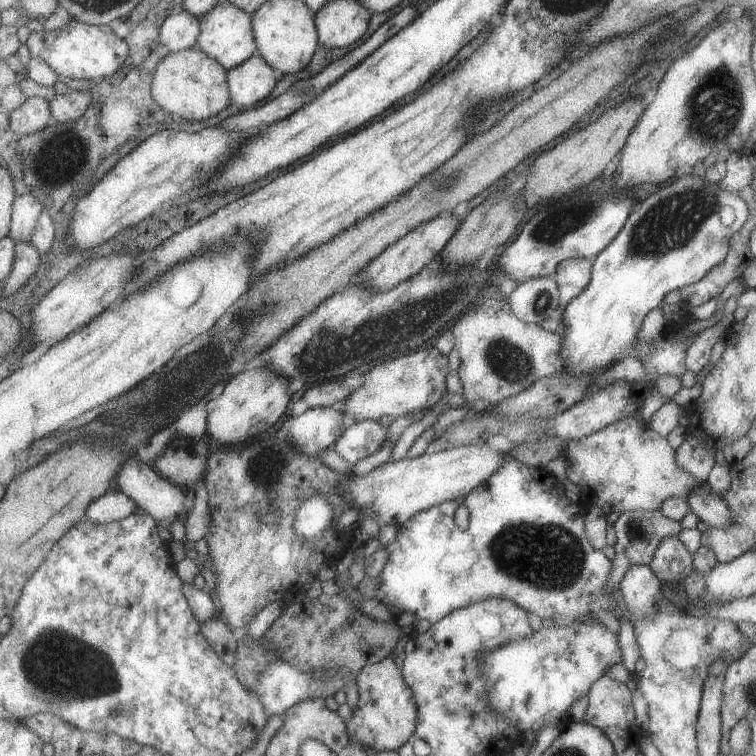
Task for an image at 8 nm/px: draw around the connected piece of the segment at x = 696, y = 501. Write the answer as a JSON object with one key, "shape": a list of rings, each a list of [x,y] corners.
{"shape":[[[699,484],[695,490],[689,492],[685,499],[690,512],[697,516],[697,519],[708,526],[715,528],[725,528],[733,524],[733,514],[725,505],[721,498],[705,484]]]}

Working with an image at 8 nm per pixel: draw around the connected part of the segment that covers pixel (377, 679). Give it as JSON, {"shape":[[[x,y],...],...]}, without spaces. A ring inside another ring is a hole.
{"shape":[[[393,657],[369,665],[357,676],[360,699],[348,721],[349,733],[355,742],[373,748],[377,753],[385,750],[400,751],[415,735],[420,721],[420,709],[415,692],[405,683],[404,673]]]}

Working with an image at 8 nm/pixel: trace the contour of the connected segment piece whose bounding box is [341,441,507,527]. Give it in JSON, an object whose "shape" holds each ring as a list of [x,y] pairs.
{"shape":[[[485,441],[458,445],[451,450],[425,454],[415,459],[389,460],[364,476],[347,475],[341,490],[347,498],[353,498],[355,509],[363,510],[366,516],[377,516],[381,525],[399,527],[427,508],[449,500],[460,503],[473,488],[485,483],[493,472],[499,470],[499,466],[507,462],[504,455],[507,457],[507,452],[494,450]]]}

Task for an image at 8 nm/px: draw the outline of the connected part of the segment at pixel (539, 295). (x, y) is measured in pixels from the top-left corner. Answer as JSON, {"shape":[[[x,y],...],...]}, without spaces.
{"shape":[[[553,277],[529,278],[519,283],[505,301],[517,320],[540,325],[559,305],[558,288]]]}

